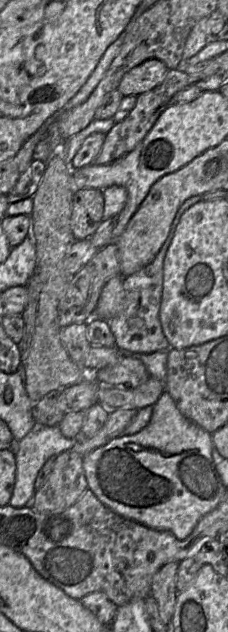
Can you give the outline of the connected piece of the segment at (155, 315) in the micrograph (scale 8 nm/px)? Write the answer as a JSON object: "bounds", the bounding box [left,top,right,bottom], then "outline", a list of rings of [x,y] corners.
{"bounds":[109,195,202,354],"outline":[[[201,195],[192,196],[184,201],[172,222],[170,232],[154,260],[141,270],[124,277],[125,302],[121,312],[109,320],[115,337],[115,346],[128,354],[144,354],[171,348],[160,322],[159,312],[163,291],[163,266],[166,253],[172,242],[176,227],[183,213],[195,203],[202,201]]]}

